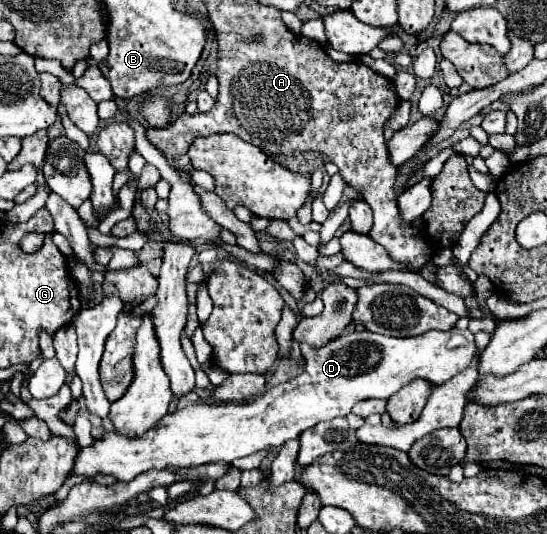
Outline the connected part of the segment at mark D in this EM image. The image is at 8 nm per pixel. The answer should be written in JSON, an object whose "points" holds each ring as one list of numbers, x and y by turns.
{"points":[[369,330,363,332,349,332,341,334,339,338,331,340,325,348,311,348,306,343,299,344,302,355,307,358,305,370,293,378,287,380,279,386,273,386,265,394,251,398,249,402,239,402,239,404,193,404,181,410,175,410,173,414,167,414,157,422,155,428,147,430,139,438,127,438,115,432,107,432,103,440,95,440,89,448,81,448,71,476,75,474,85,474,93,478,97,472,103,474,113,474,121,482,133,480,137,474,147,472,147,470,163,470,163,468,183,468,183,466,201,466,209,462,233,462,235,458,243,458,249,454,255,454,265,448,279,448,283,442,299,438,303,430,313,428,317,422,331,420,337,416,347,416,351,408,367,398,383,398,387,400,391,394,395,394,399,388,409,384,413,378,423,378,429,380,431,384,443,384,451,376,459,374,469,366,469,362,475,356,475,340,469,330,447,330,447,332,437,332,429,330,421,336,415,338,389,338,383,334,373,334]]}

